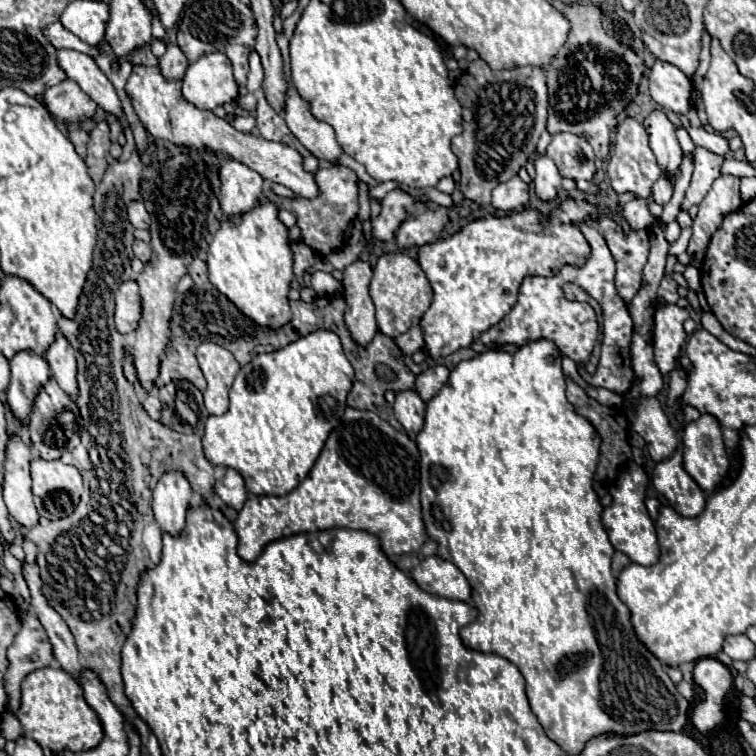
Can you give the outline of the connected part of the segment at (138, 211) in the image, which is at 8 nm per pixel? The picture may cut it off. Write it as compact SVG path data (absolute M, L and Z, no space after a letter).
M130 202L126 212L128 212L128 220L134 228L148 228L150 218L148 218L148 212L142 202Z

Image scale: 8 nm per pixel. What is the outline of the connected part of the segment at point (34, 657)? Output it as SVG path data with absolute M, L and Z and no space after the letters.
M20 610L20 630L14 644L8 648L8 670L4 676L4 688L10 696L8 710L14 714L20 708L20 682L32 670L48 666L54 660L52 644L40 624L40 620L28 612Z

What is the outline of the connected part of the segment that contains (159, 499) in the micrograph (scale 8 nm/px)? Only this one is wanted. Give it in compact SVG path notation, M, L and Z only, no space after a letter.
M168 470L160 476L154 488L154 518L164 532L178 534L184 528L186 510L190 506L192 486L180 470Z

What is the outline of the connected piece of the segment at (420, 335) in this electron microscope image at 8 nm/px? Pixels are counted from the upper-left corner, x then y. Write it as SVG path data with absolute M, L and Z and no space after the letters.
M412 326L408 332L400 334L396 338L396 344L402 348L402 352L406 352L408 356L412 356L416 350L420 350L424 346L424 332L420 326Z

